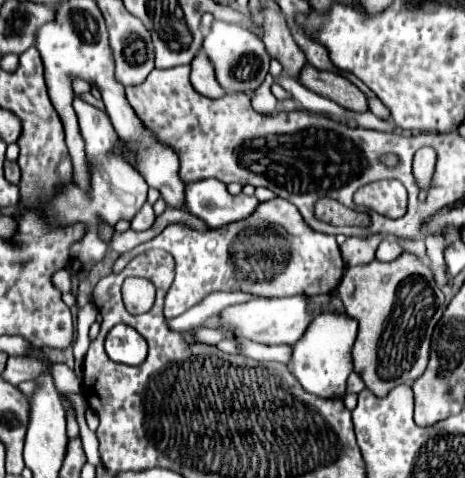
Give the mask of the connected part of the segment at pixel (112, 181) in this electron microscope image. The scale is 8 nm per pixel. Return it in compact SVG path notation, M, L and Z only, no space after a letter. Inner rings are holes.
M75 99L73 109L79 117L81 135L85 139L85 151L91 161L91 193L83 193L75 185L75 181L71 181L71 183L65 183L61 187L59 195L55 195L53 201L49 201L43 207L45 207L45 215L51 223L59 223L59 225L69 225L75 221L87 223L87 235L71 247L71 257L79 259L81 263L88 261L97 263L107 252L107 245L97 237L97 219L101 217L109 225L115 225L121 219L131 221L139 213L143 203L147 201L149 185L121 155L115 155L111 151L117 141L117 133L113 131L113 125L111 125L109 117L105 115L105 111L85 103L83 99Z

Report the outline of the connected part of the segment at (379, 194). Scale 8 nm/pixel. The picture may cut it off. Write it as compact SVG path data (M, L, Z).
M377 181L361 187L353 195L353 203L373 209L381 215L399 218L406 213L408 194L399 181Z

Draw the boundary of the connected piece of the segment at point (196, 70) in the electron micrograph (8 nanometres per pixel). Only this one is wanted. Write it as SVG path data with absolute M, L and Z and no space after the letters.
M199 51L191 63L191 83L205 97L217 99L217 97L225 95L223 87L219 87L215 75L213 75L213 65L209 63L209 57L203 51Z

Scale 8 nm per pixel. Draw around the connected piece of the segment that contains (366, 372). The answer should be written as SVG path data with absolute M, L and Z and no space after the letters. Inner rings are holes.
M403 251L391 263L367 263L349 267L345 269L345 279L341 279L333 295L337 295L345 311L359 321L359 333L353 345L353 365L365 381L367 389L371 389L377 397L385 397L393 387L401 383L413 383L417 377L423 375L429 363L431 335L445 311L445 299L441 289L433 281L433 273L417 255Z

